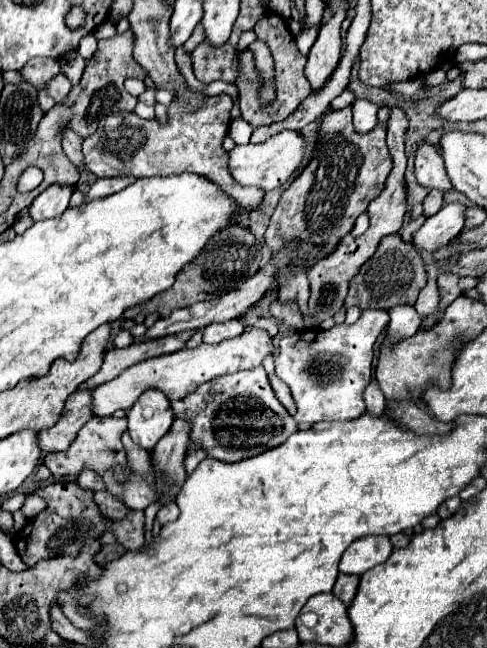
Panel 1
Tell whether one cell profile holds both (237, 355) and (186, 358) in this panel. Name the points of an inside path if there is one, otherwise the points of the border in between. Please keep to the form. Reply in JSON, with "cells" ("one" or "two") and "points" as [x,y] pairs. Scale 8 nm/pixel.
{"cells":"one","points":[[214,361]]}

